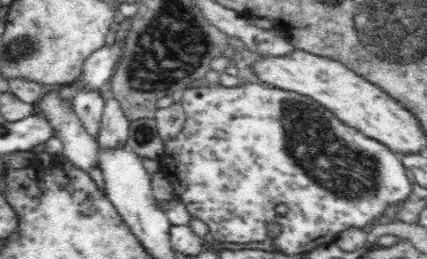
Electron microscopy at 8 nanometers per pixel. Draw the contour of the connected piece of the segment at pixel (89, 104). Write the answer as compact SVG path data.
M79 88L71 98L71 105L83 127L90 136L97 137L105 99L99 90L85 90Z

